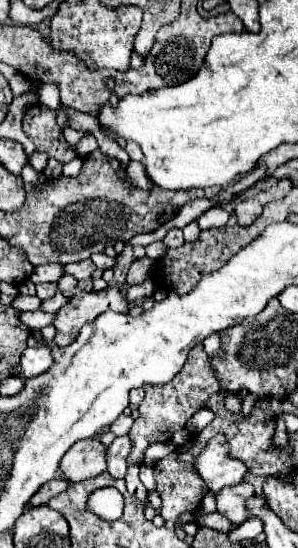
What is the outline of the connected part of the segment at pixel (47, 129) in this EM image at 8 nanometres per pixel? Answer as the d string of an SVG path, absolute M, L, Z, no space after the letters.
M33 104L23 116L23 132L31 138L37 150L43 150L49 154L49 158L55 158L61 164L65 164L73 160L77 152L75 146L67 144L67 140L63 138L63 132L57 126L55 116L55 110L43 104Z

